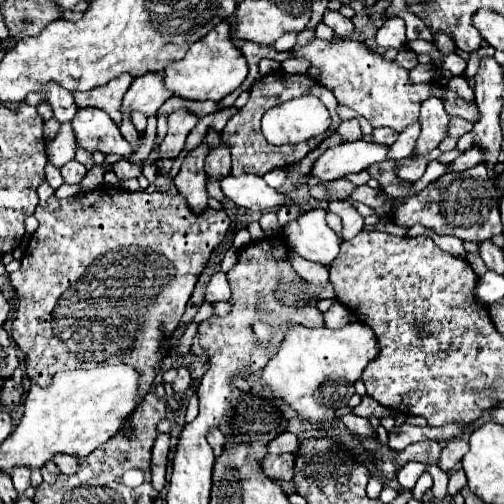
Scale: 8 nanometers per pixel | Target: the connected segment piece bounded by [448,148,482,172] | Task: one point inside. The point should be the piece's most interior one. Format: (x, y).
(472, 157)

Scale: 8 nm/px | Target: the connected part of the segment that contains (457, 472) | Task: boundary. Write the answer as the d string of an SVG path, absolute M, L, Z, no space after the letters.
M458 466L458 468L454 468L454 470L450 472L450 486L448 486L448 490L450 490L450 494L454 496L454 494L458 494L464 486L466 486L466 474L464 474L464 470Z

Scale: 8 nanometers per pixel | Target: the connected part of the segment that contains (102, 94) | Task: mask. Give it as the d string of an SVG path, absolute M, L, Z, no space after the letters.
M122 74L122 76L114 78L112 82L108 82L106 86L92 88L88 92L74 92L74 102L78 108L100 108L100 110L104 110L120 126L120 122L122 122L120 102L122 102L126 90L130 88L130 84L132 84L132 76Z

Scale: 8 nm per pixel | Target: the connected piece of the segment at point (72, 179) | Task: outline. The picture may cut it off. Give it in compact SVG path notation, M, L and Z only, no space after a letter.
M70 160L62 166L62 176L64 176L66 184L80 184L80 180L86 176L86 172L88 172L86 166L82 166L76 160Z

